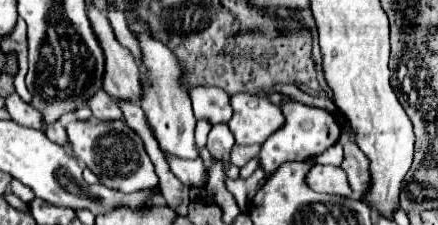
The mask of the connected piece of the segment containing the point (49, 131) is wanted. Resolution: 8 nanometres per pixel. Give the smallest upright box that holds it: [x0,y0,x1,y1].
[46,122,68,146]

